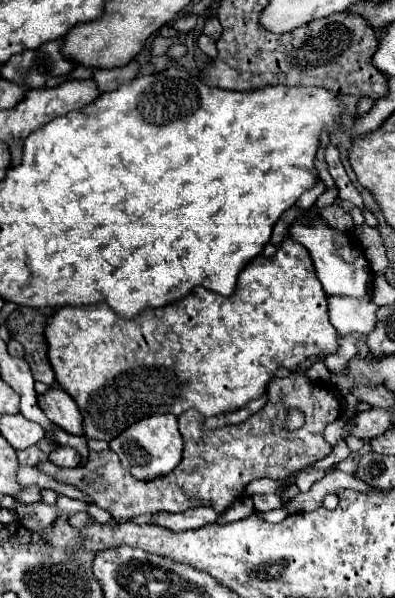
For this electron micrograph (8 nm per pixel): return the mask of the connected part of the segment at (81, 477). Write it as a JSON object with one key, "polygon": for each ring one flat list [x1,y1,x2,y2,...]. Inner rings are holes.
{"polygon":[[293,371,291,375,275,377,269,383,265,407,243,423,205,431,205,417,195,409,187,409,179,417,179,429,185,441,183,461,167,477,157,477,155,481,137,481,131,477,131,473,127,473,127,469,123,469,119,457,115,457,111,449,91,453,87,465,73,469,57,467,51,461,37,467,59,481,79,487,93,499,97,507,107,509,117,521,157,511,179,513,201,505,213,507,221,513,243,493,251,481,261,477,283,479,301,467,327,457,333,447,327,445,323,431,337,417,341,417,341,401,337,395,323,383,311,381,305,371],[291,409,299,409,305,415,305,425,301,429,289,431,285,427,287,413]]}

